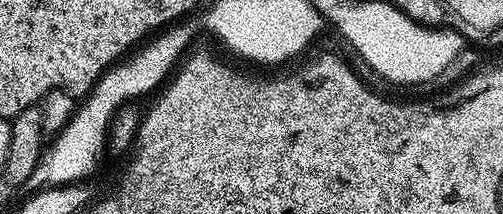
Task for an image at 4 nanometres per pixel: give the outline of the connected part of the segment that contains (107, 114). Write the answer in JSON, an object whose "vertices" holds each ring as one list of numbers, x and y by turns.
{"vertices":[[177,23,166,28,144,47,138,48,128,59,105,70,97,84,76,106,72,119,48,142,47,148,41,154,40,163,25,180,23,189,24,192,27,191,26,194,35,194,48,186,65,186,85,181,84,177,96,167,97,160,105,149,105,136,109,133,109,124,112,123,113,116,120,111,121,105,151,92,153,88,156,90,182,60,181,52,188,47,189,40,193,37,193,29,189,25,181,24,185,23]]}

